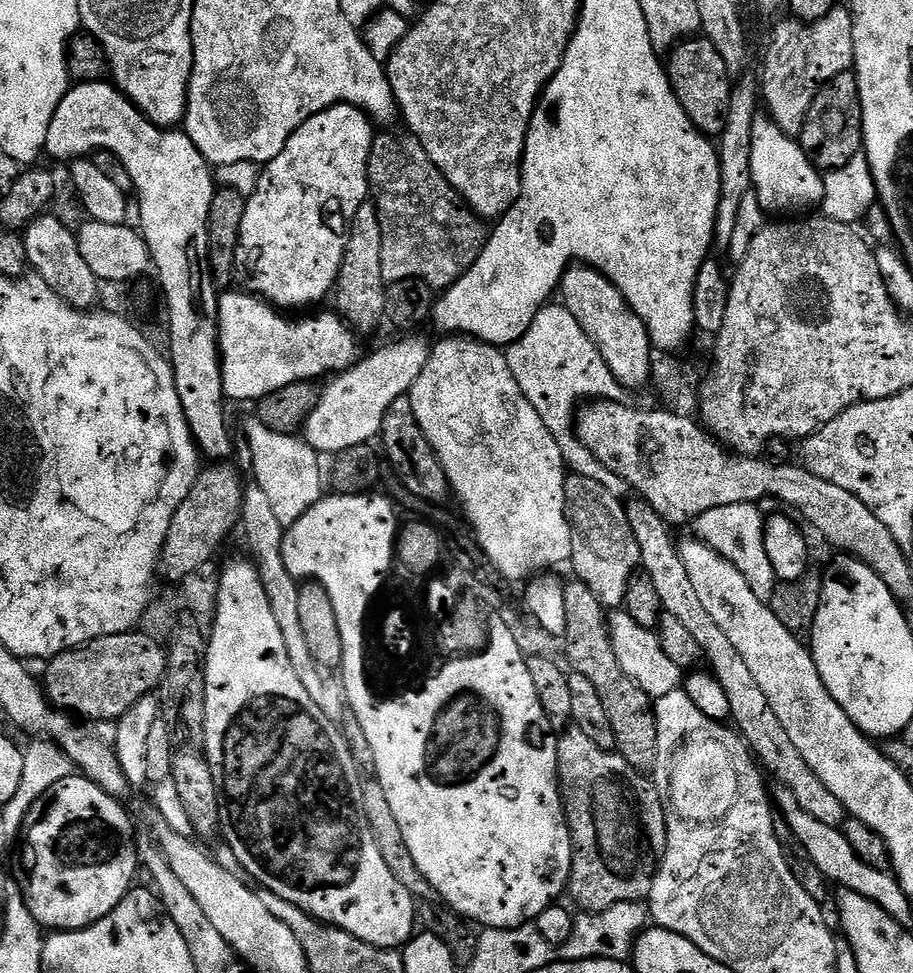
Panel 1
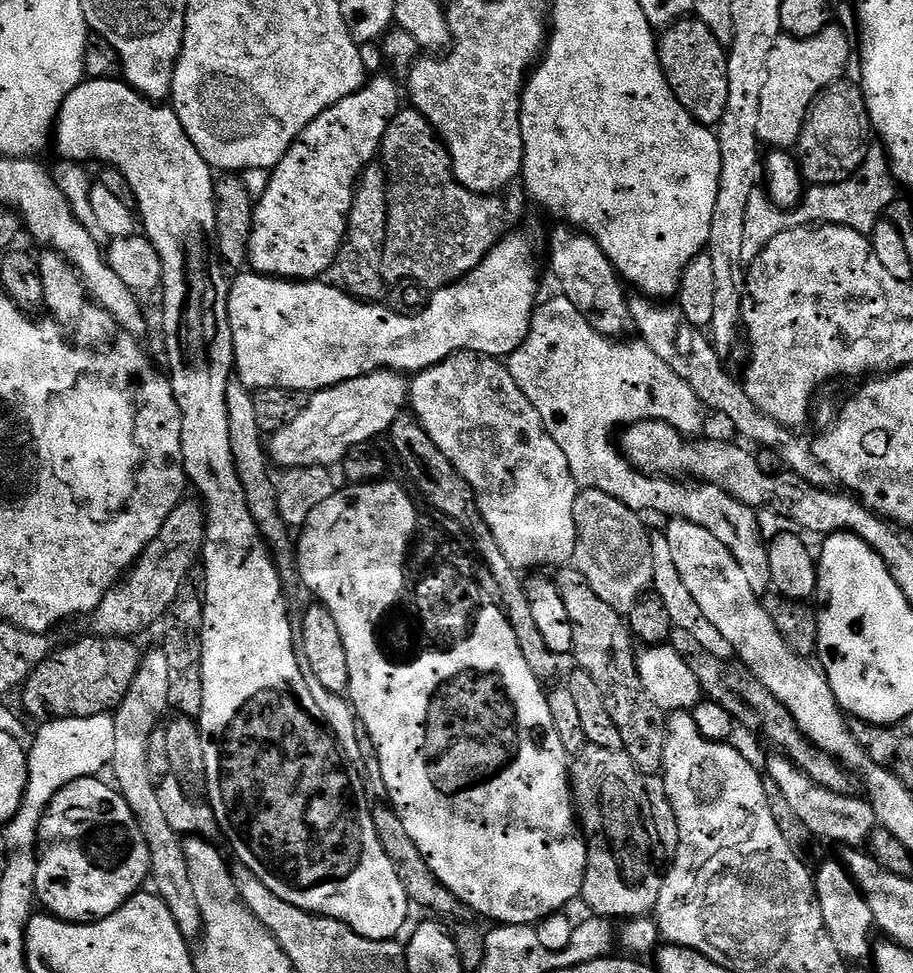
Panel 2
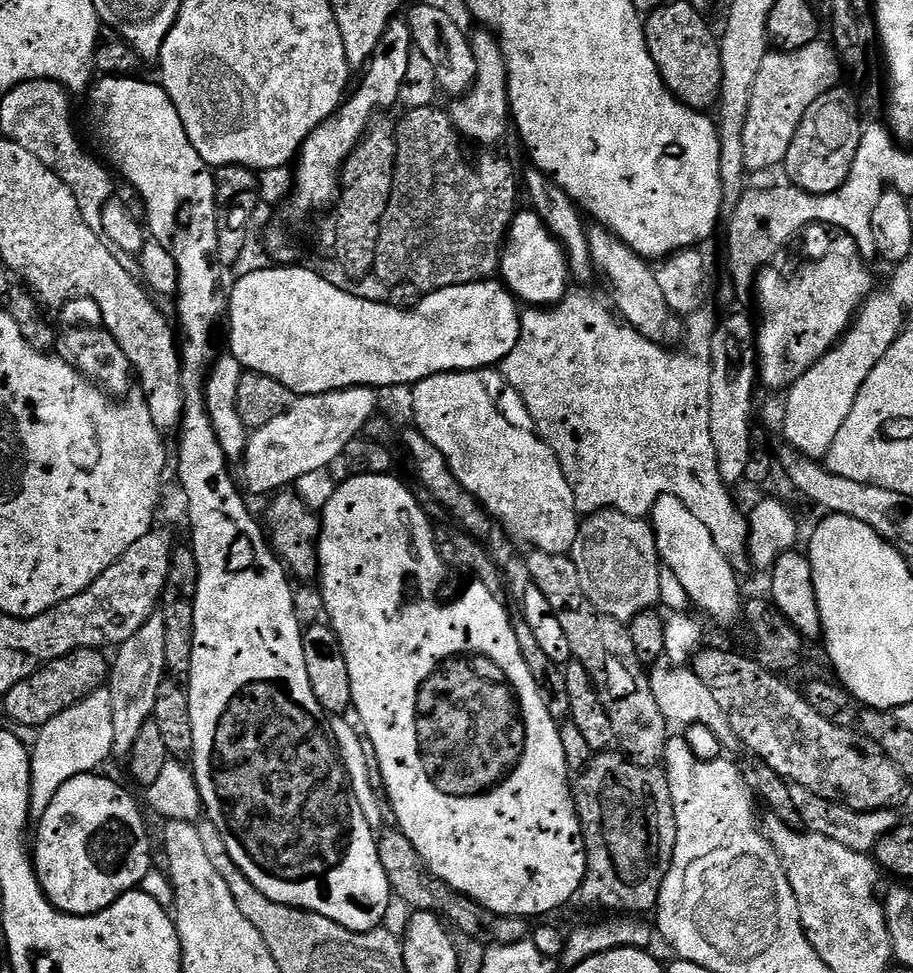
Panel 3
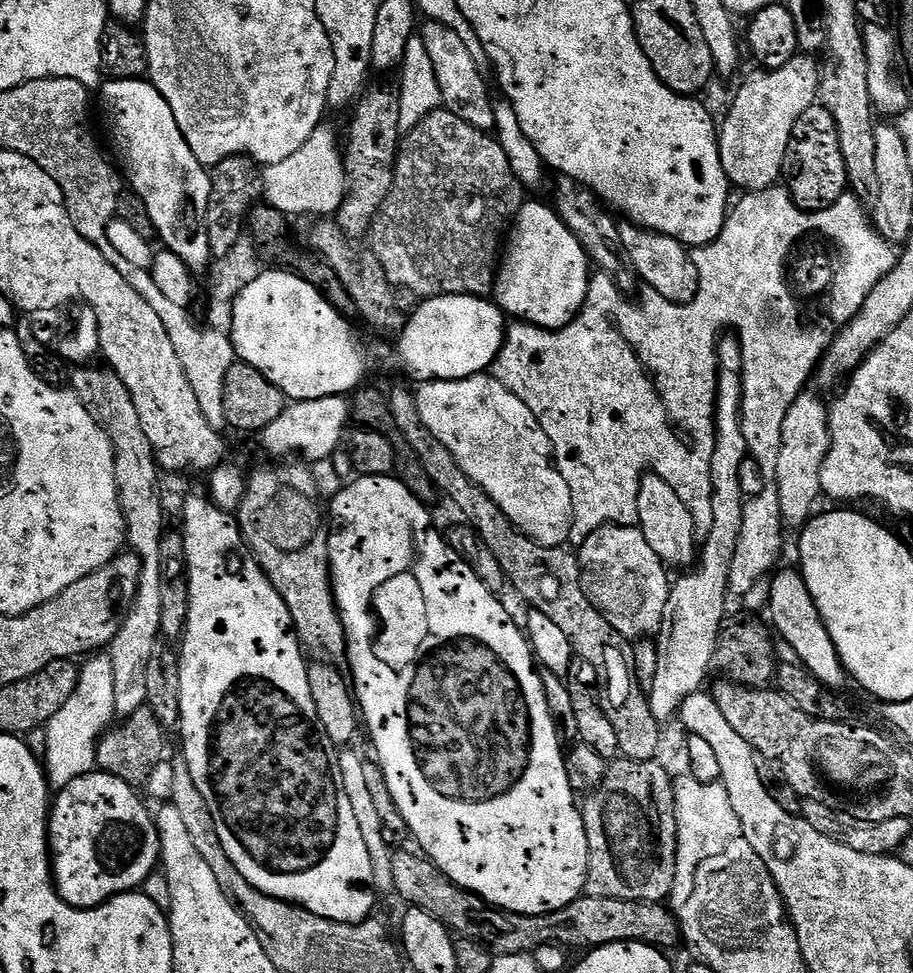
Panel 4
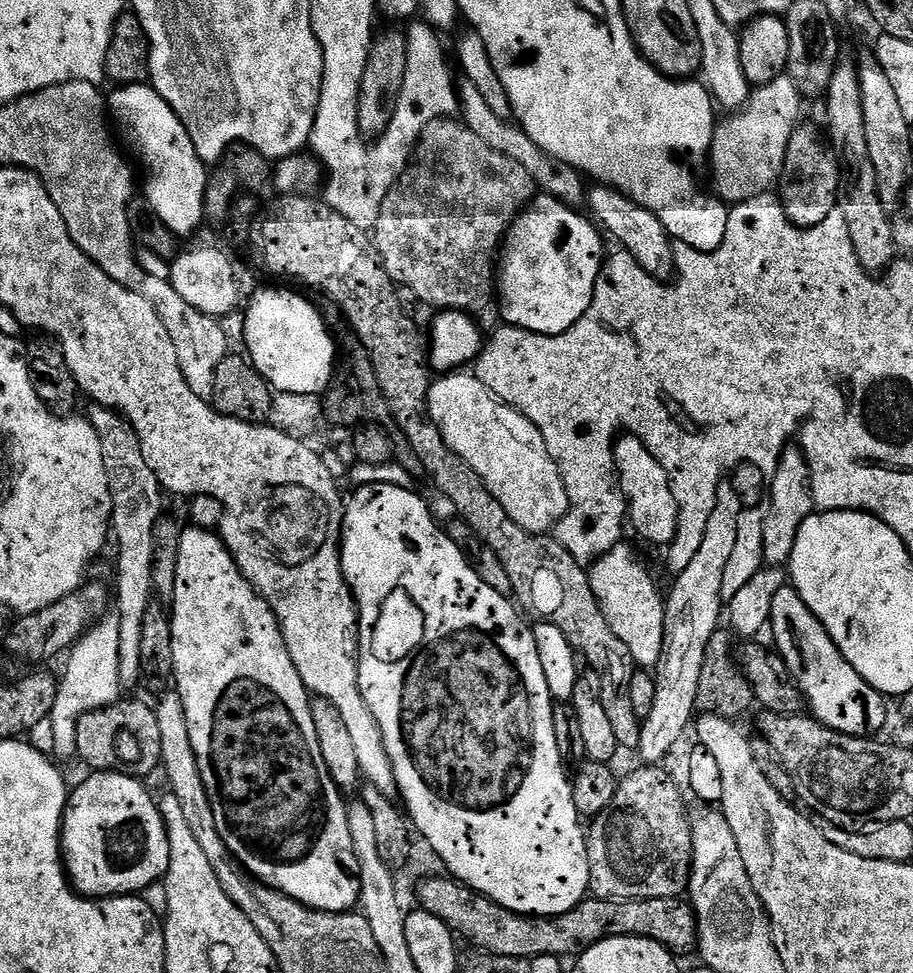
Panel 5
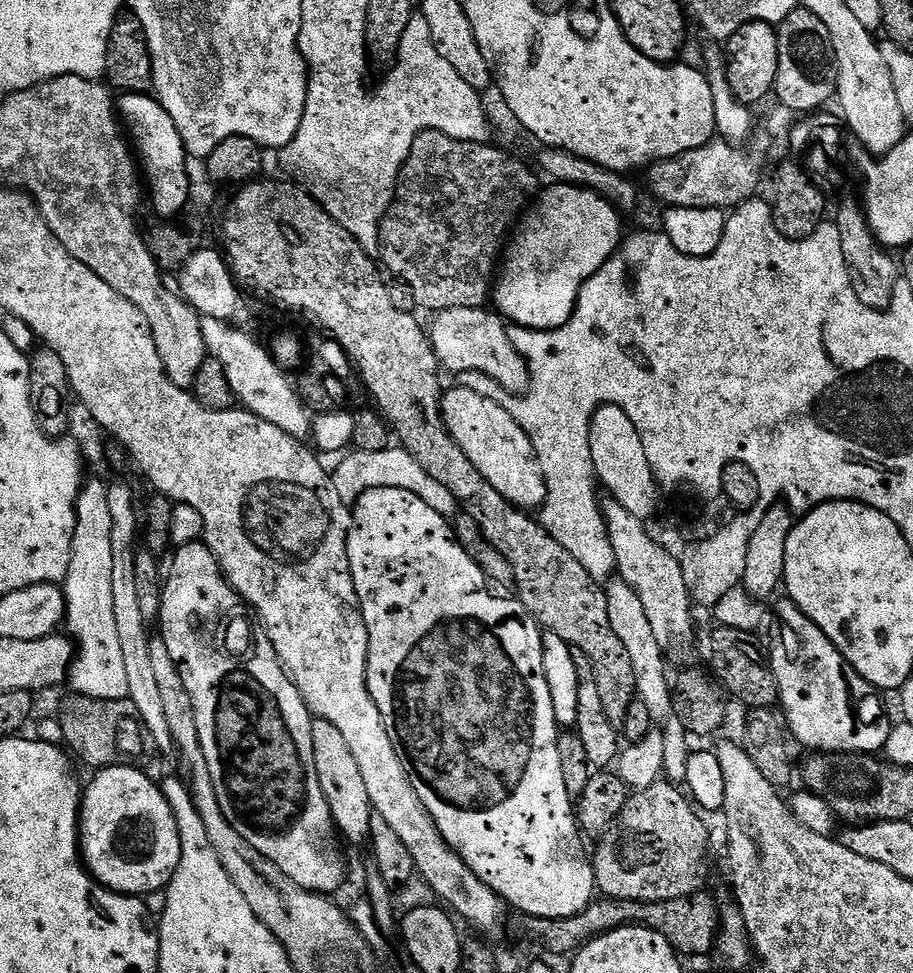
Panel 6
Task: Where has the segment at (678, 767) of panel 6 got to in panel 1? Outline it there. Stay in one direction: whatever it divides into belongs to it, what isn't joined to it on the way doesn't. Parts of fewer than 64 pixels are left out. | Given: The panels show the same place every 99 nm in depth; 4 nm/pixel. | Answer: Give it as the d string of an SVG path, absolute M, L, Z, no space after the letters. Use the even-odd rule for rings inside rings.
M575 474L569 475L564 482L566 490L566 510L568 521L572 527L572 559L570 568L573 568L575 579L582 581L600 599L605 609L616 610L624 603L626 582L641 567L638 541L634 538L634 530L630 530L630 518L625 501L621 497L610 494L602 482L594 482L594 478L582 478Z

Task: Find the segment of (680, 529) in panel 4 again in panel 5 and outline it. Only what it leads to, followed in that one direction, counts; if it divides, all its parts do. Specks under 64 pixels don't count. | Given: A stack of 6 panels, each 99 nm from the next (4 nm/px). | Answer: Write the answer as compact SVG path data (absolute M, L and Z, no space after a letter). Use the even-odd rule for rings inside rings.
M624 434L614 445L616 454L616 472L620 476L620 489L624 501L628 503L627 519L630 528L644 540L652 544L671 545L672 539L680 525L680 507L674 502L674 490L670 490L670 482L666 478L666 470L662 470L662 462L646 450L640 439L631 434Z

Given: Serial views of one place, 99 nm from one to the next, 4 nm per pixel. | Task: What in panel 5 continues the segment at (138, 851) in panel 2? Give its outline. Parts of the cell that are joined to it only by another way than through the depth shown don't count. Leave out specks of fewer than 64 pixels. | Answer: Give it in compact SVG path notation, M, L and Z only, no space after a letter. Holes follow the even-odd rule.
M93 771L77 788L71 789L68 797L68 807L64 810L64 823L62 825L62 863L66 869L66 875L73 888L81 896L89 898L107 898L110 896L131 896L133 894L144 894L151 884L159 885L168 873L170 866L170 838L166 834L164 819L160 813L157 797L137 777L124 776L120 772L97 772Z

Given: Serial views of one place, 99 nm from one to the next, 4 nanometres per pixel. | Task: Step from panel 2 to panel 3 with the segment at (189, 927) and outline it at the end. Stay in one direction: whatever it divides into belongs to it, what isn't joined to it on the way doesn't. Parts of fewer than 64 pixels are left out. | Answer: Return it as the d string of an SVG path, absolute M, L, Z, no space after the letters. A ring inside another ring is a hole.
M163 615L149 618L146 626L138 630L127 642L115 649L116 661L110 664L110 702L114 714L114 746L112 756L127 758L132 755L134 742L142 734L142 726L152 719L154 702L158 702L158 690L166 679L166 626Z

